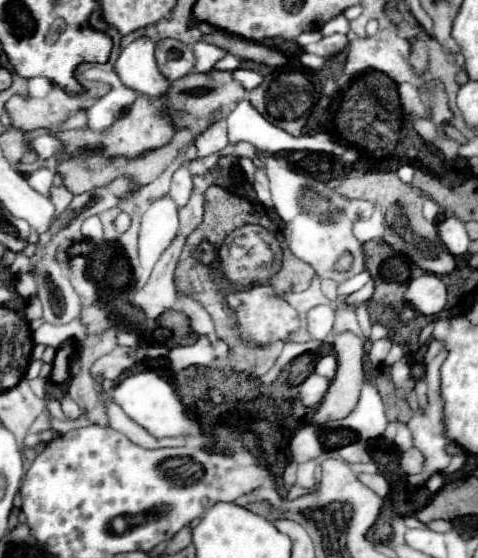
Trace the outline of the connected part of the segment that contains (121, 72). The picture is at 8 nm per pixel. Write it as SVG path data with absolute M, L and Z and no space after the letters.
M138 39L122 49L116 61L116 73L122 83L136 93L154 99L166 99L170 91L168 77L162 77L158 63L154 61L156 43L152 39Z

